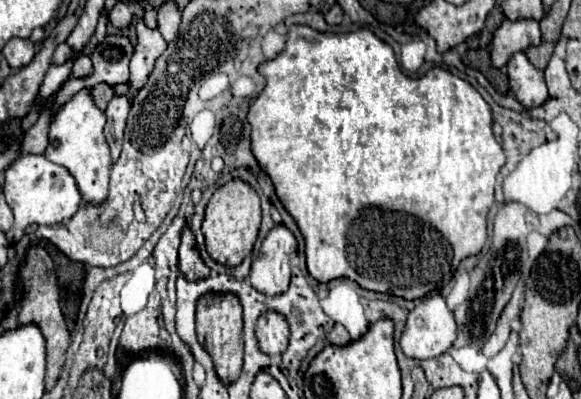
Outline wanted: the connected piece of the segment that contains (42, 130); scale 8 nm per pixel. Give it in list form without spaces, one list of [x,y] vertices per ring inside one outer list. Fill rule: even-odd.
[[[54,97],[50,99],[48,103],[48,109],[42,113],[42,117],[24,133],[22,141],[20,141],[20,155],[24,153],[44,153],[46,145],[48,145],[48,127],[50,127],[50,119],[52,119],[52,101]]]

